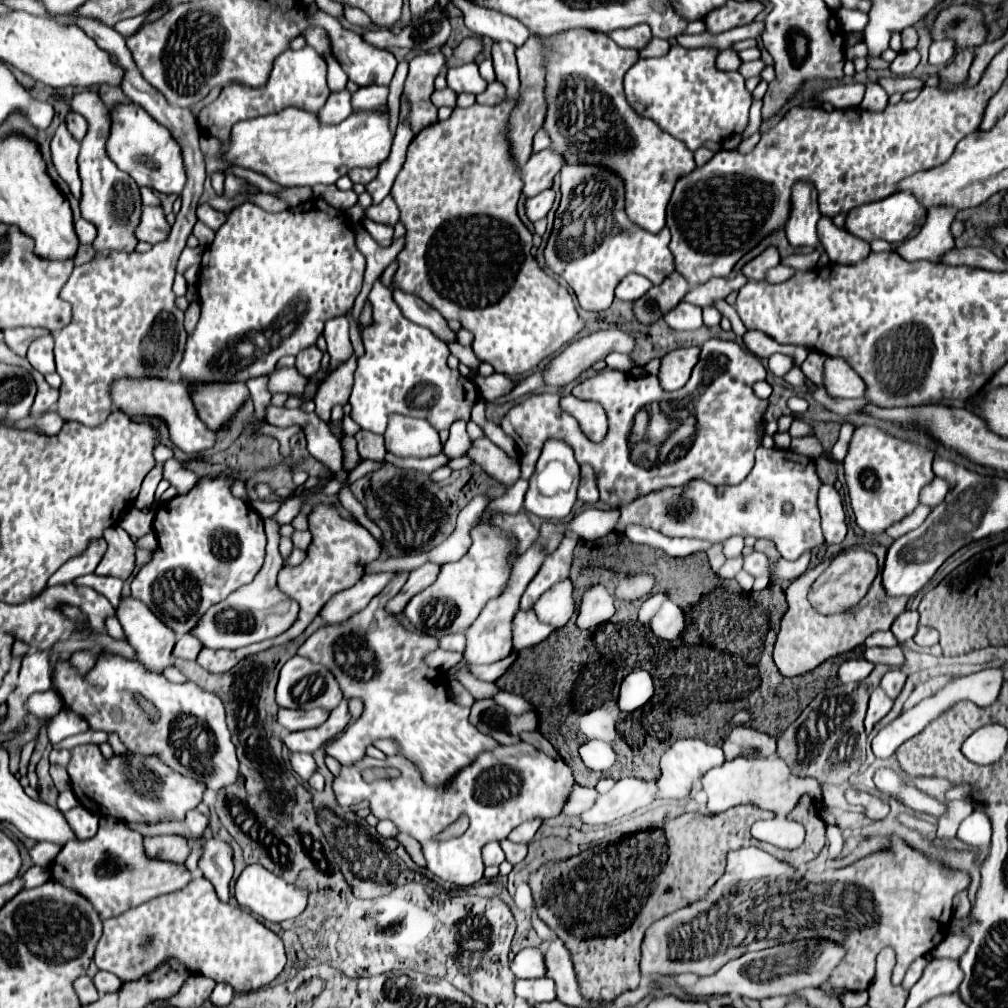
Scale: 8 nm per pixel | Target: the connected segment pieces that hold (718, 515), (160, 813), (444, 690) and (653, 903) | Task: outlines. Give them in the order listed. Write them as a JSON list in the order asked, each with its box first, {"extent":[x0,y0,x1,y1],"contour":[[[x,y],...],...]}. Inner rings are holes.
[{"extent":[616,448,824,560],"contour":[[[756,448],[756,468],[738,486],[712,486],[706,480],[690,480],[684,486],[660,488],[646,496],[638,496],[620,508],[616,532],[624,532],[628,524],[640,524],[662,532],[664,536],[688,536],[708,542],[722,542],[730,536],[756,536],[776,544],[786,560],[800,558],[806,550],[824,544],[820,530],[820,514],[816,494],[820,478],[814,460],[792,450]],[[784,504],[792,504],[792,516],[786,516]]]},{"extent":[68,744,204,824],"contour":[[[84,744],[72,748],[72,760],[68,764],[68,774],[72,782],[72,790],[78,800],[94,814],[98,810],[106,816],[114,816],[124,822],[144,822],[156,824],[162,820],[180,820],[188,810],[196,808],[202,802],[204,784],[194,778],[180,776],[172,772],[166,764],[152,756],[114,756],[106,760],[96,744]]]},{"extent":[298,572,498,788],"contour":[[[404,572],[396,574],[396,580],[392,580],[384,592],[374,596],[364,610],[354,612],[348,620],[318,628],[298,648],[298,654],[324,664],[336,676],[344,698],[360,698],[364,702],[360,718],[326,746],[326,756],[338,760],[340,766],[350,766],[364,758],[368,744],[390,738],[396,742],[398,754],[420,770],[426,786],[442,788],[480,752],[496,748],[498,744],[492,744],[488,736],[480,736],[480,732],[472,728],[468,708],[450,700],[448,686],[444,686],[440,672],[430,672],[426,656],[438,648],[438,640],[406,630],[396,616],[386,610],[388,600],[400,592],[406,576]],[[360,646],[374,656],[358,656]]]},{"extent":[530,796,826,1002],"contour":[[[802,796],[796,810],[792,810],[796,812],[796,822],[806,828],[804,844],[796,850],[782,850],[752,838],[750,824],[758,818],[772,818],[772,812],[744,804],[712,816],[682,814],[658,826],[622,834],[614,842],[596,846],[594,854],[586,856],[580,866],[570,866],[568,858],[532,874],[530,886],[536,912],[572,954],[584,1000],[610,1002],[618,994],[634,990],[634,972],[638,974],[640,944],[646,928],[662,916],[702,900],[724,876],[730,850],[756,846],[792,868],[812,862],[826,844],[826,828],[814,804],[810,796]],[[662,836],[666,838],[668,854],[664,866]]]}]

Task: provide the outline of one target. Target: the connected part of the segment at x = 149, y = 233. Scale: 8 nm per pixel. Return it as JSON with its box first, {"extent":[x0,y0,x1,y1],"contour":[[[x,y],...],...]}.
{"extent":[134,206,170,244],"contour":[[[144,206],[142,216],[140,216],[140,224],[134,230],[136,240],[156,244],[160,240],[166,240],[168,232],[170,232],[170,226],[166,224],[162,208],[160,206]]]}

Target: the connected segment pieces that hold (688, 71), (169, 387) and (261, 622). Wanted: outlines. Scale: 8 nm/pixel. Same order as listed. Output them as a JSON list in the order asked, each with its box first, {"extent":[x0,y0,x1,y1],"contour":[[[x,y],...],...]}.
[{"extent":[624,46,752,152],"contour":[[[674,46],[660,58],[640,58],[624,76],[624,90],[630,106],[638,116],[656,122],[666,134],[674,136],[676,140],[684,140],[686,148],[692,152],[702,148],[706,142],[722,142],[732,134],[744,132],[748,128],[752,94],[746,90],[740,72],[722,72],[716,68],[716,56],[716,48],[688,50],[682,46]]]},{"extent":[112,380,216,454],"contour":[[[120,380],[112,384],[114,408],[130,418],[156,418],[168,426],[170,440],[184,454],[198,454],[216,444],[216,434],[198,418],[194,402],[180,382],[172,380]]]},{"extent":[192,518,298,650],"contour":[[[266,518],[264,530],[266,530],[266,538],[268,538],[266,562],[264,562],[262,570],[258,572],[258,576],[252,580],[252,584],[238,588],[232,596],[228,596],[228,600],[212,606],[204,614],[204,620],[200,620],[200,624],[192,630],[192,634],[208,648],[236,650],[236,648],[242,648],[242,646],[248,646],[254,642],[268,640],[268,638],[278,636],[284,630],[288,630],[298,616],[298,604],[276,588],[276,576],[282,568],[282,554],[278,550],[278,538],[280,538],[278,522],[274,518]]]}]

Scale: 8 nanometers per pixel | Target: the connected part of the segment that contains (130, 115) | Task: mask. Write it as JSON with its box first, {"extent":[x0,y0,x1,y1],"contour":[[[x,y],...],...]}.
{"extent":[108,104,188,194],"contour":[[[118,104],[112,110],[112,140],[108,140],[108,154],[120,170],[136,180],[138,186],[148,186],[162,194],[182,194],[188,180],[182,150],[170,132],[162,124],[156,124],[156,120],[152,120],[140,106]]]}

